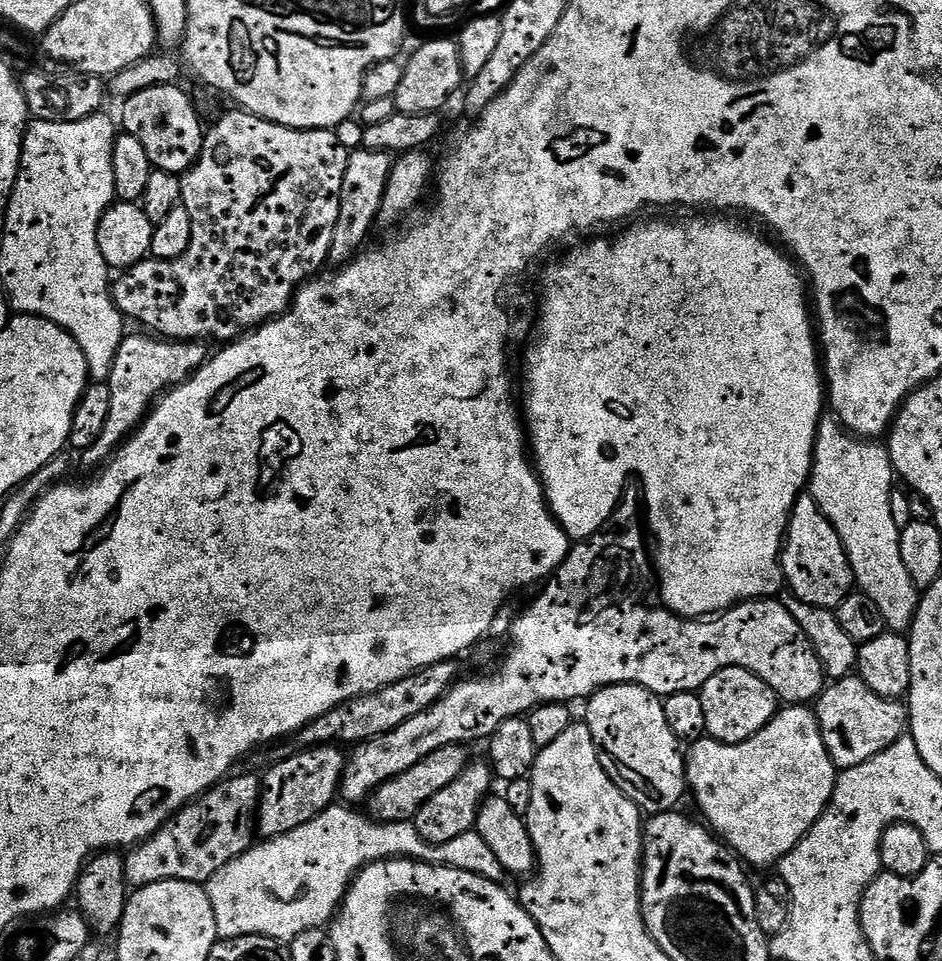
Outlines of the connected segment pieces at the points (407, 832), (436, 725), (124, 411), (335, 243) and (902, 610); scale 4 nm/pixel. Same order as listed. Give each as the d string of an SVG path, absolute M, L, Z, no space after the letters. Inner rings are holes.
M333 806L321 816L316 816L306 826L298 826L298 830L290 830L290 834L282 834L253 843L246 854L234 858L210 882L207 889L210 902L214 906L217 933L229 940L235 936L269 936L272 940L290 942L298 934L311 928L327 925L335 917L351 883L360 875L362 869L379 860L403 858L420 860L423 864L446 866L454 870L462 870L470 874L478 874L487 880L497 882L505 879L506 873L502 862L490 850L490 845L482 839L482 834L470 831L458 834L450 842L431 844L418 834L415 823L411 820L390 822L385 824L369 818L363 811L352 806Z
M625 499L620 507L613 512L612 519L607 527L597 532L595 536L591 536L590 539L582 540L571 545L568 557L564 559L560 569L543 585L543 588L545 587L544 593L533 602L532 608L526 609L513 622L512 645L508 648L508 657L493 672L488 672L485 676L472 676L469 680L462 681L461 684L460 681L453 683L452 689L437 704L430 706L426 710L422 710L422 714L414 714L414 718L410 718L406 722L402 722L402 726L390 730L390 734L382 734L376 740L367 740L365 744L355 745L351 749L344 766L344 777L340 779L339 795L341 797L345 796L348 799L345 801L349 805L363 805L371 797L372 793L377 792L386 782L390 782L398 774L410 770L410 766L418 766L418 762L422 762L422 758L426 758L426 754L434 754L434 750L438 750L442 746L450 746L451 744L472 746L475 740L480 740L480 742L487 741L488 737L494 734L494 730L498 730L498 726L502 726L502 722L506 722L506 718L514 718L515 716L527 717L528 713L534 711L540 704L568 704L569 702L573 702L572 700L580 699L580 701L583 701L585 698L594 695L599 688L605 688L611 684L637 684L646 690L656 693L661 698L667 698L679 692L699 693L701 686L710 678L714 678L714 674L718 674L718 670L745 668L754 674L758 674L758 678L762 678L767 682L776 691L777 696L780 697L785 705L804 706L809 702L815 701L826 687L824 667L814 650L814 646L810 642L810 638L806 638L802 626L798 626L798 622L794 622L794 618L784 608L783 603L779 599L746 600L737 604L734 608L729 608L727 612L717 615L715 618L685 618L683 616L677 616L675 612L669 612L663 606L657 607L658 609L648 608L650 552L649 549L648 552L644 549L644 544L640 541L642 512L638 504L637 508L634 501Z
M136 333L125 335L122 346L106 381L110 390L110 414L102 434L94 446L83 449L82 456L88 464L103 465L112 459L117 448L136 433L144 419L152 411L152 405L170 388L185 384L198 369L210 359L209 345L199 340L169 340L156 334Z
M359 148L349 153L345 177L342 180L338 221L328 255L328 264L331 267L341 268L351 263L365 247L364 242L373 224L375 226L379 219L382 198L385 196L393 163L393 157L386 152L371 152L368 149Z
M825 414L820 417L816 450L812 455L810 494L816 499L818 506L834 526L834 530L838 530L838 538L842 538L842 546L850 558L852 574L859 591L874 598L874 602L878 602L878 610L882 610L882 618L886 618L891 631L904 634L912 627L922 596L910 574L906 574L906 566L902 566L901 528L894 522L894 514L890 510L893 487L892 459L888 456L887 447L883 443L872 438L861 438L849 432L835 415Z

